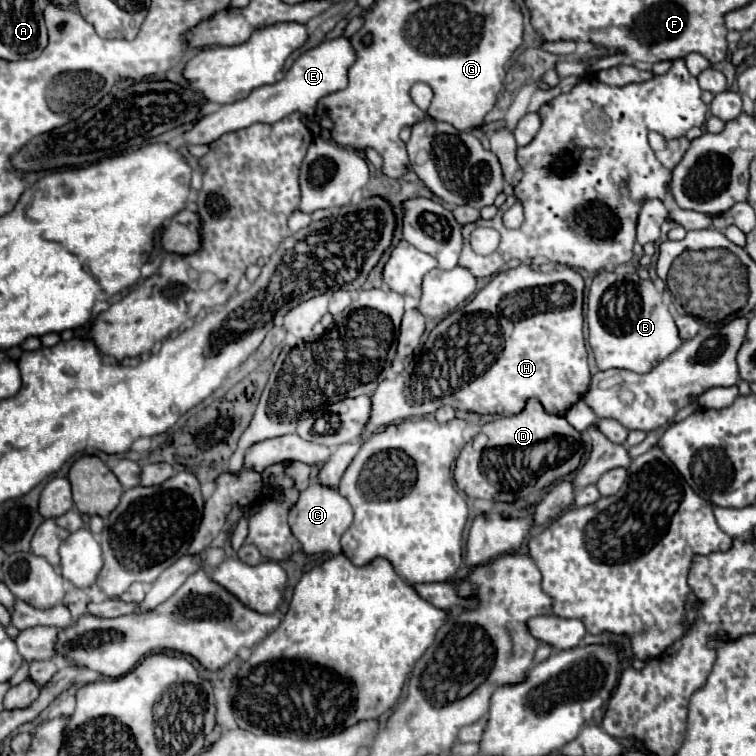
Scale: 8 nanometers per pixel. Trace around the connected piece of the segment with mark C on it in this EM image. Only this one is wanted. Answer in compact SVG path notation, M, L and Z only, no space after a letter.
M312 482L298 498L296 506L290 510L290 528L294 536L300 540L302 550L306 554L318 552L332 552L340 554L340 538L352 524L352 506L350 502L338 492L338 488L328 488L320 482Z

